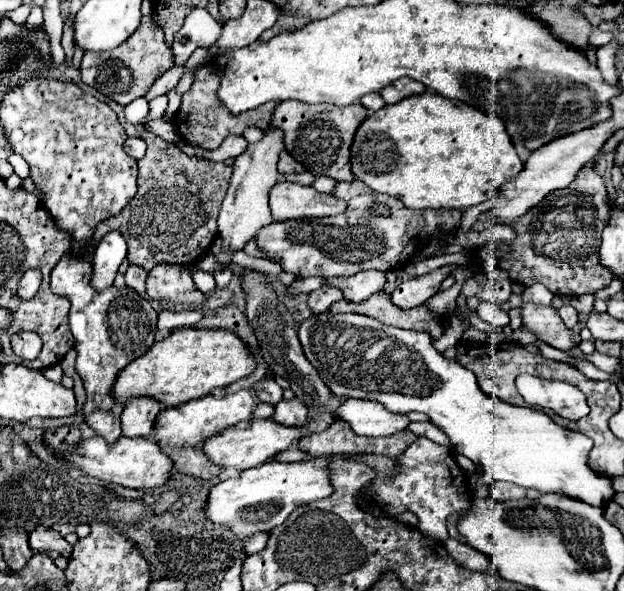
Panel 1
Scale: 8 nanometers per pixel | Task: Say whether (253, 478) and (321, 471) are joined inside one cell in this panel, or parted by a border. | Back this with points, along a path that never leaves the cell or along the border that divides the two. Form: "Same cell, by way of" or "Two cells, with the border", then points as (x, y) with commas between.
Same cell, by way of (298, 474)

